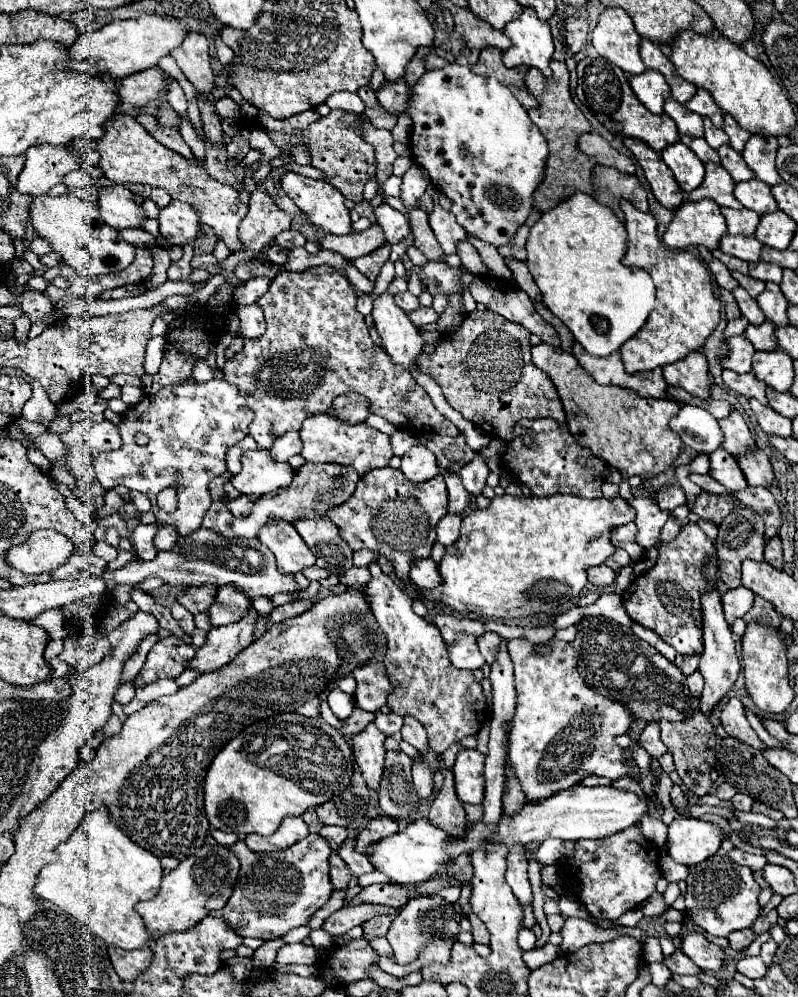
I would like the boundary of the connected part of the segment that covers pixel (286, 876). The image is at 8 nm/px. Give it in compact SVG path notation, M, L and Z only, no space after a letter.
M308 834L304 840L280 852L252 852L242 840L238 840L232 850L240 858L240 880L232 892L232 900L228 900L220 912L212 912L212 916L226 920L242 938L250 936L266 942L284 936L306 924L334 890L328 876L328 858L334 850L320 834Z

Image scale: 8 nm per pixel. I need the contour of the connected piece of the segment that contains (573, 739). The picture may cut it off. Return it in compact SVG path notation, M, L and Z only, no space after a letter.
M516 638L516 640L510 640L508 642L508 652L510 652L510 658L514 662L514 670L516 670L516 692L518 692L518 700L516 700L516 716L514 716L514 722L512 722L512 728L510 728L510 734L508 734L508 766L514 770L524 794L526 794L526 802L538 802L538 800L546 800L550 798L552 794L556 792L562 792L574 784L578 784L584 776L606 776L610 780L616 780L616 778L622 778L622 776L628 776L632 772L632 766L626 762L626 756L624 756L624 750L620 746L616 746L614 742L614 736L618 734L624 734L632 722L632 714L622 706L622 704L616 704L614 700L604 700L604 696L596 696L596 692L592 692L592 688L588 688L588 684L584 680L580 680L580 674L576 670L576 652L572 650L572 646L568 642L554 642L554 650L544 656L544 654L534 654L534 646L524 640L524 638Z

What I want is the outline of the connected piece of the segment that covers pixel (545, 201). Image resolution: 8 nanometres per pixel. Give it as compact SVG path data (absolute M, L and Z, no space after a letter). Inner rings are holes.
M552 62L550 66L552 66L550 78L546 78L536 68L530 68L524 76L524 84L526 84L528 92L538 100L538 108L528 110L528 116L540 128L540 132L546 138L548 148L550 148L548 160L546 160L546 170L544 170L544 180L538 186L538 190L534 192L534 200L532 200L534 208L538 208L542 212L552 210L554 206L558 206L560 202L564 202L568 196L572 196L576 192L592 194L592 168L596 164L590 156L582 154L576 146L578 136L584 134L584 132L590 132L592 126L570 96L568 70L562 62ZM550 188L552 188L552 192L546 192ZM566 192L568 192L568 196L566 196Z

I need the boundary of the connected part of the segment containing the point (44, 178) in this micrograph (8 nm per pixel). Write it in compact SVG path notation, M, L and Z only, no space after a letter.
M36 146L28 148L24 170L18 176L16 190L28 196L48 194L48 190L64 180L64 176L80 168L80 156L62 146Z

